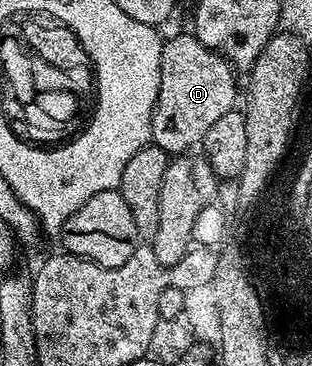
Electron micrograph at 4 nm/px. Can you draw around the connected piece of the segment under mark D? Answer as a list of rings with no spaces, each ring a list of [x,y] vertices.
[[[194,33],[175,34],[171,39],[168,37],[161,52],[161,76],[151,121],[151,142],[160,146],[169,156],[178,156],[198,147],[209,128],[213,128],[213,123],[220,116],[225,116],[225,112],[236,109],[235,77],[237,74],[231,63],[217,52],[205,48],[205,44],[201,44],[201,40],[197,40]]]

